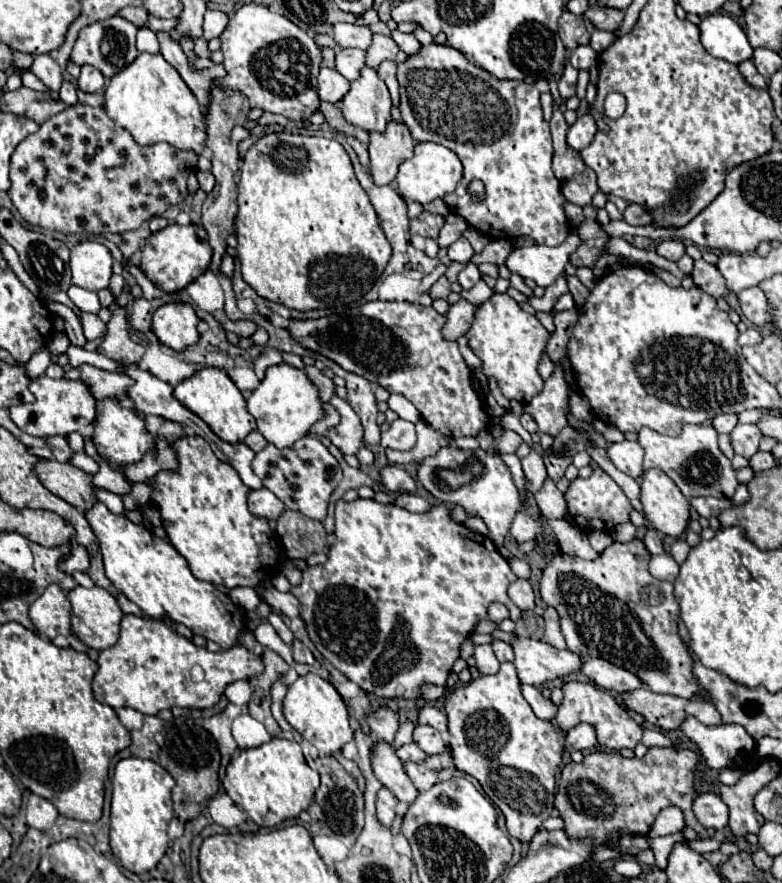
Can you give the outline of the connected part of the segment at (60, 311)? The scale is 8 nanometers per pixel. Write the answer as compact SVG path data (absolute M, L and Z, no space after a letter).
M47 301L45 305L47 305L47 309L49 309L51 313L59 315L59 317L65 321L65 333L67 333L67 337L69 337L71 343L75 343L77 347L87 345L87 339L85 339L85 335L83 335L83 327L81 327L77 315L75 315L67 305L63 305L63 303L59 303L59 301Z

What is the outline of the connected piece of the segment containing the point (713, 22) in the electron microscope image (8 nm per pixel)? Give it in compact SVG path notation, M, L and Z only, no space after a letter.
M723 13L707 15L701 25L701 45L707 53L711 53L717 59L725 59L729 63L741 63L745 59L751 59L753 49L739 27L739 23Z

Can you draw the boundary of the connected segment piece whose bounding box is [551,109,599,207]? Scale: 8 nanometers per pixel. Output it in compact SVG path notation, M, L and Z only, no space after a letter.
M555 109L551 117L551 135L553 135L553 147L555 147L553 173L561 183L561 191L565 199L579 207L585 207L587 203L591 203L599 187L597 187L595 171L591 171L583 163L577 151L571 151L571 147L567 147L567 139L565 139L567 129L569 125L563 113Z

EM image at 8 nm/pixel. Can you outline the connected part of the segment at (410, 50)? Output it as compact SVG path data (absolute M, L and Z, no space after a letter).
M393 31L391 37L395 39L395 43L407 53L407 55L417 55L419 49L421 49L421 43L417 41L415 35L411 33L401 33L401 31Z

